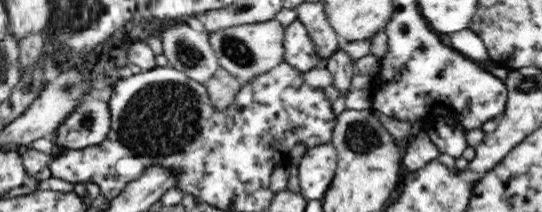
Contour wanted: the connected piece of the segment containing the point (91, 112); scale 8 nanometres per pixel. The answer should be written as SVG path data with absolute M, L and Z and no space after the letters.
M86 94L75 113L69 115L57 131L56 140L64 149L96 146L105 141L111 125L109 104Z

